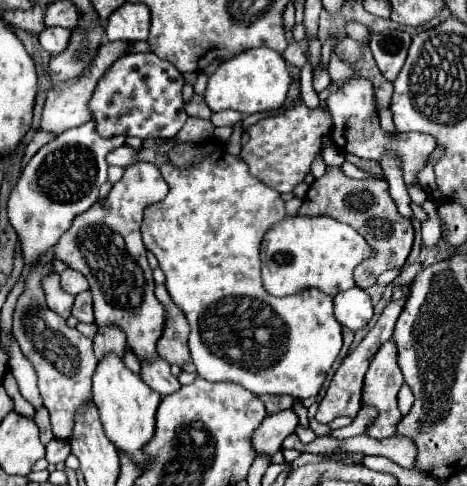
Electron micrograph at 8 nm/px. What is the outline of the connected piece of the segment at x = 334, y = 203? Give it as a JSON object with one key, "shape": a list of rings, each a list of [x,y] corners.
{"shape":[[[327,167],[327,173],[321,179],[315,179],[313,185],[309,187],[305,201],[299,209],[299,215],[307,217],[319,217],[327,215],[335,221],[351,225],[363,239],[371,245],[373,255],[359,263],[353,271],[355,285],[361,289],[367,289],[377,283],[377,277],[393,267],[403,267],[411,245],[413,245],[413,225],[411,219],[403,217],[391,195],[389,195],[389,185],[385,179],[349,179],[339,171],[339,167]]]}

